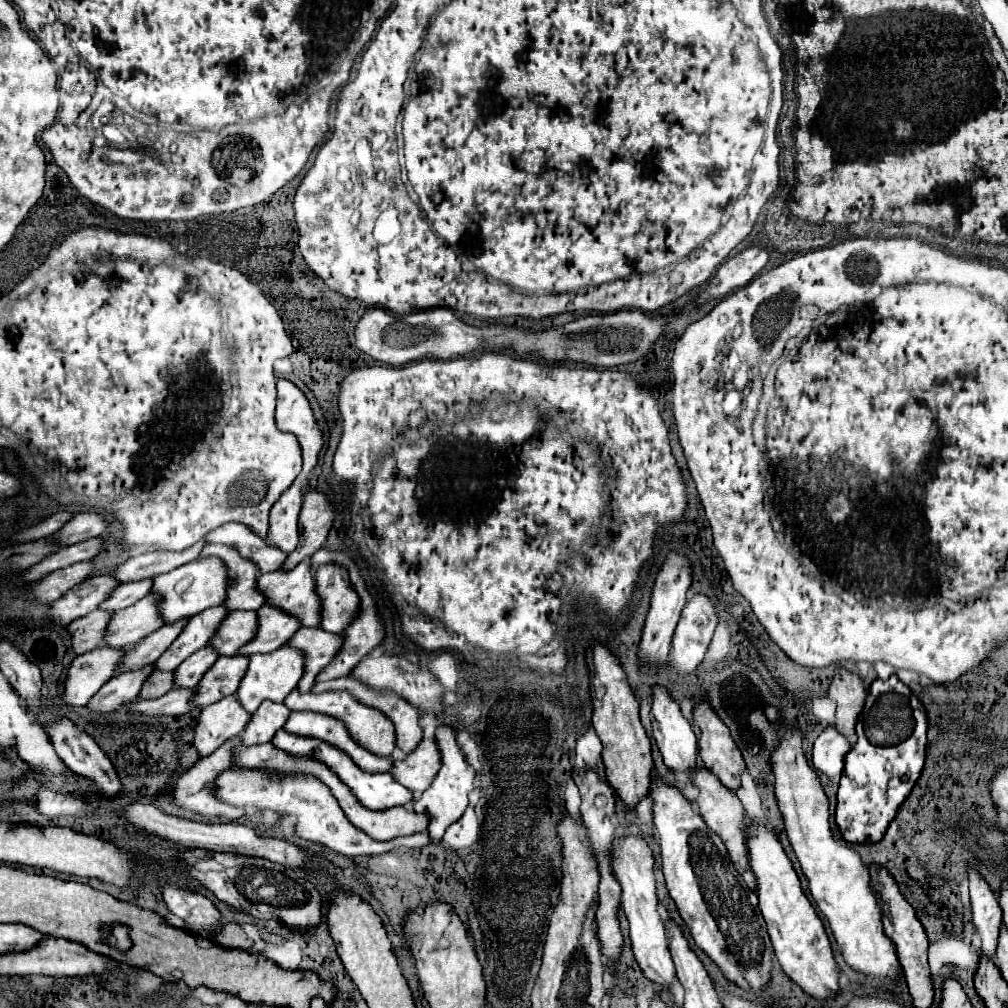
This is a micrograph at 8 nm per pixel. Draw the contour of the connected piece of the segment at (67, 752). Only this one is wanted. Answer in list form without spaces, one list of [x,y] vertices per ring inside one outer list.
[[[61,719],[61,721],[57,721],[57,723],[47,723],[47,733],[49,733],[51,741],[53,741],[53,747],[55,747],[57,755],[61,757],[61,761],[63,761],[73,773],[91,779],[91,781],[99,787],[99,791],[101,791],[103,795],[107,795],[107,797],[115,797],[115,795],[119,793],[121,781],[119,781],[119,777],[117,777],[117,773],[115,773],[109,757],[99,749],[99,745],[97,745],[87,733],[79,731],[69,719]]]

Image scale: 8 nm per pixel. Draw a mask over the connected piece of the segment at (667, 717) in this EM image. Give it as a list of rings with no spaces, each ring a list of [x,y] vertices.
[[[655,687],[653,689],[651,723],[653,723],[657,747],[659,747],[661,755],[663,755],[663,761],[665,761],[667,769],[671,769],[671,771],[687,771],[687,773],[697,769],[697,751],[699,751],[697,737],[691,731],[689,721],[683,717],[679,705],[669,697],[669,691],[665,687]]]

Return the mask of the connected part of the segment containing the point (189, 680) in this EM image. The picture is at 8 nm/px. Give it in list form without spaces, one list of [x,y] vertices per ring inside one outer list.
[[[203,647],[201,651],[195,651],[189,659],[185,659],[175,671],[175,679],[173,679],[173,687],[175,689],[191,689],[197,685],[197,679],[201,679],[201,675],[217,661],[217,653],[211,647]]]

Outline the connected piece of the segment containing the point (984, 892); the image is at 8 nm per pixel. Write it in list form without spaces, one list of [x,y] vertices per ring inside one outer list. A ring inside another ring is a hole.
[[[969,867],[969,889],[971,889],[973,925],[977,927],[979,937],[983,941],[983,955],[997,965],[995,951],[997,951],[999,931],[1003,925],[999,901],[975,867]]]

